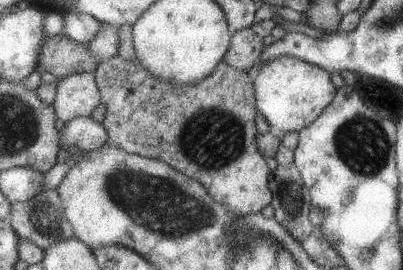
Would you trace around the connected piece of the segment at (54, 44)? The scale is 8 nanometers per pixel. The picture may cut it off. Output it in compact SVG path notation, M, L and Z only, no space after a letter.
M64 34L46 37L36 70L52 73L58 79L75 73L96 71L98 59L90 55L87 43L76 43Z

